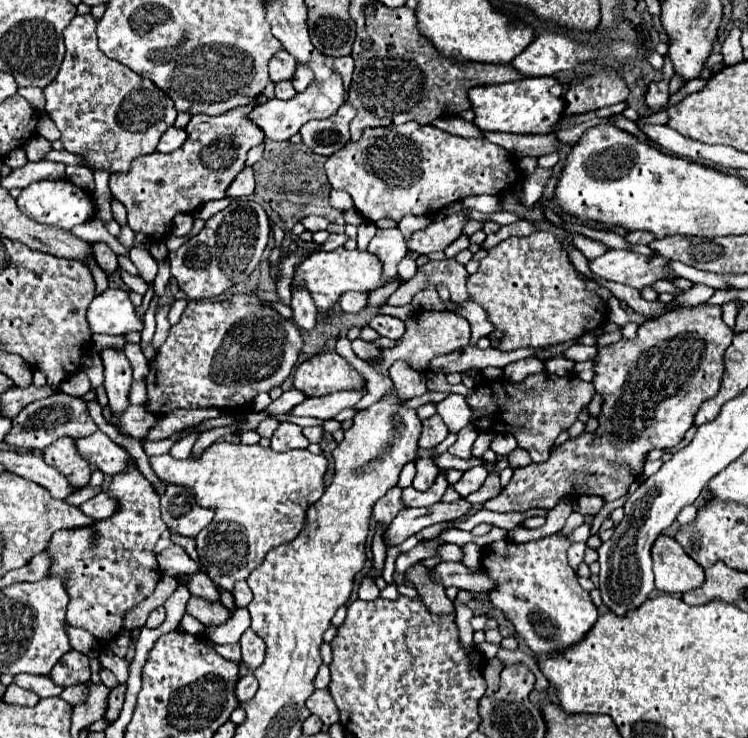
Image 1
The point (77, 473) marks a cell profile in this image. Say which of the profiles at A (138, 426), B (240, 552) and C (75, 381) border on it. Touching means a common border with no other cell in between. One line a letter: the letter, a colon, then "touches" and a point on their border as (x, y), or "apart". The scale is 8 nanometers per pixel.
A: apart
B: apart
C: apart

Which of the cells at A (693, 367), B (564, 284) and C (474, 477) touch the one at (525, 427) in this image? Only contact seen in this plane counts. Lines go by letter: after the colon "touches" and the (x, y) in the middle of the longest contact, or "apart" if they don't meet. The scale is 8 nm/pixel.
A: touches (544, 460)
B: apart
C: apart

